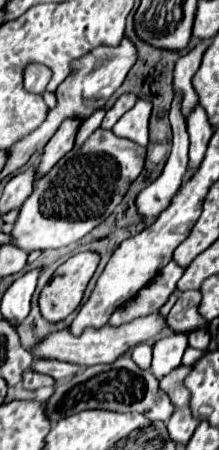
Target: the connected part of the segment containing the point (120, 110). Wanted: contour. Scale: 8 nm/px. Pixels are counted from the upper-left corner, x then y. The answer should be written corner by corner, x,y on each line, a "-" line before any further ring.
133,92
123,94
123,96
113,104
113,108
107,110
107,114
105,114
103,122
101,122
101,128
111,128
111,126
115,126
115,122
117,122
127,110
131,110
131,108
135,106
135,102
137,102
137,96
135,96

